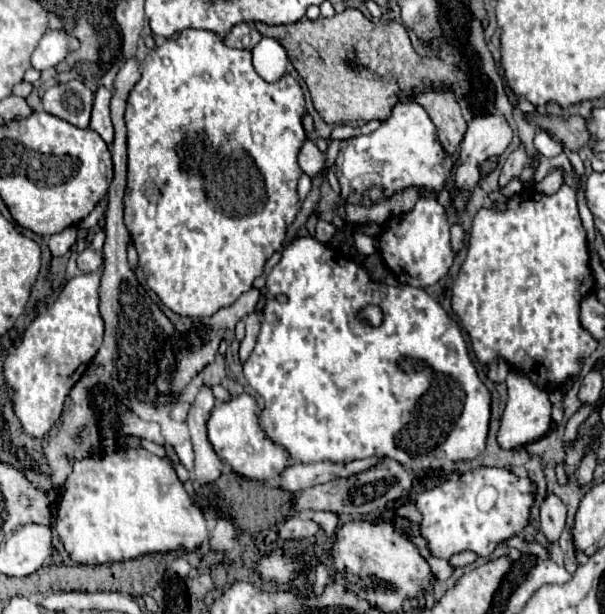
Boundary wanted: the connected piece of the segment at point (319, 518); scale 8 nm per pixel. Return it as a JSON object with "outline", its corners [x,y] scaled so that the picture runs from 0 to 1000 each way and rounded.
{"outline":[[[526,832],[526,836],[516,836],[516,849],[526,852],[539,871],[545,878],[552,878],[552,868],[555,868],[555,855],[559,855],[559,839],[555,836],[542,836],[542,832]]]}

